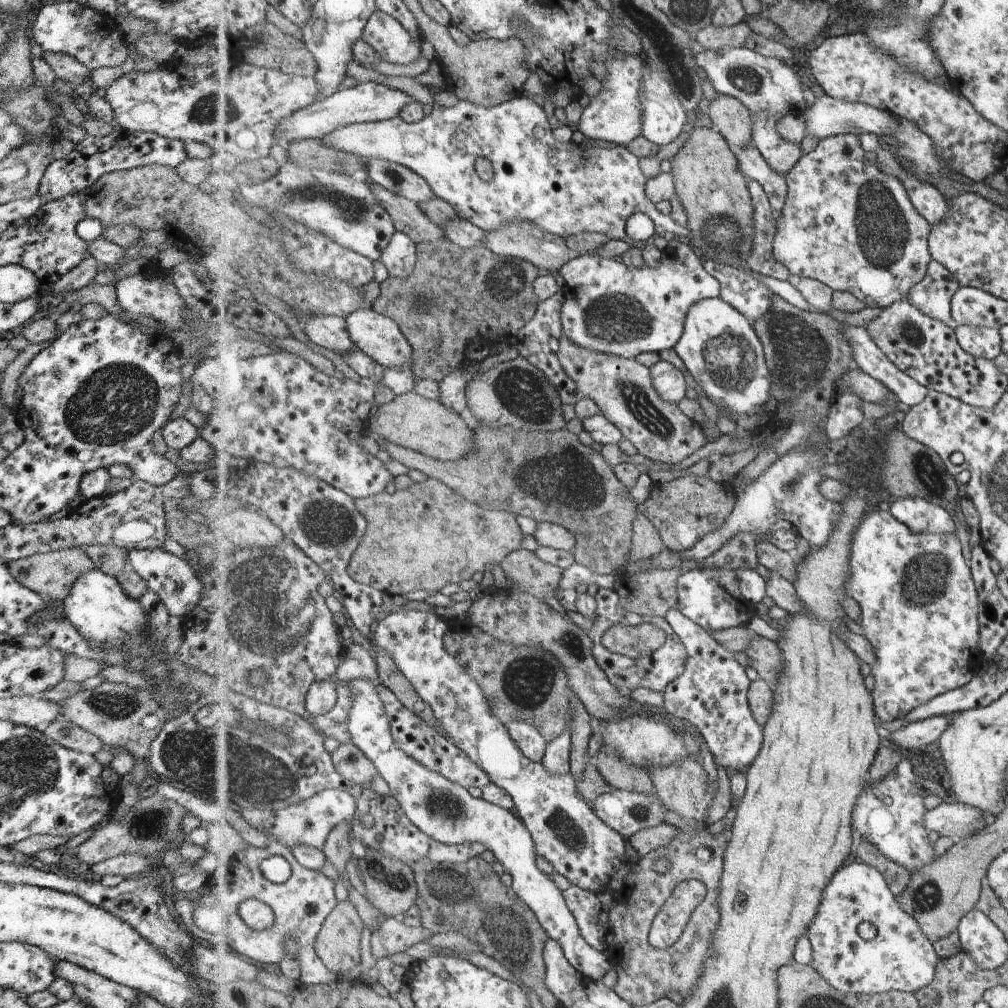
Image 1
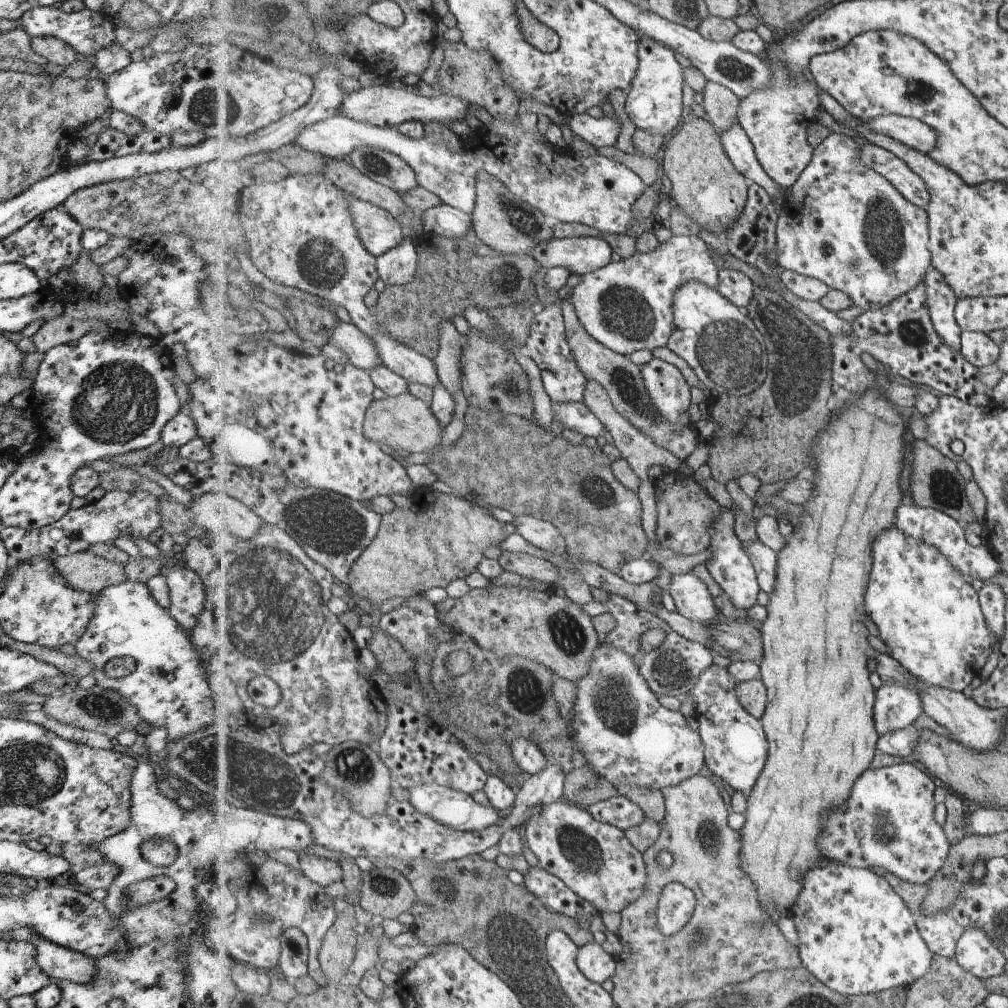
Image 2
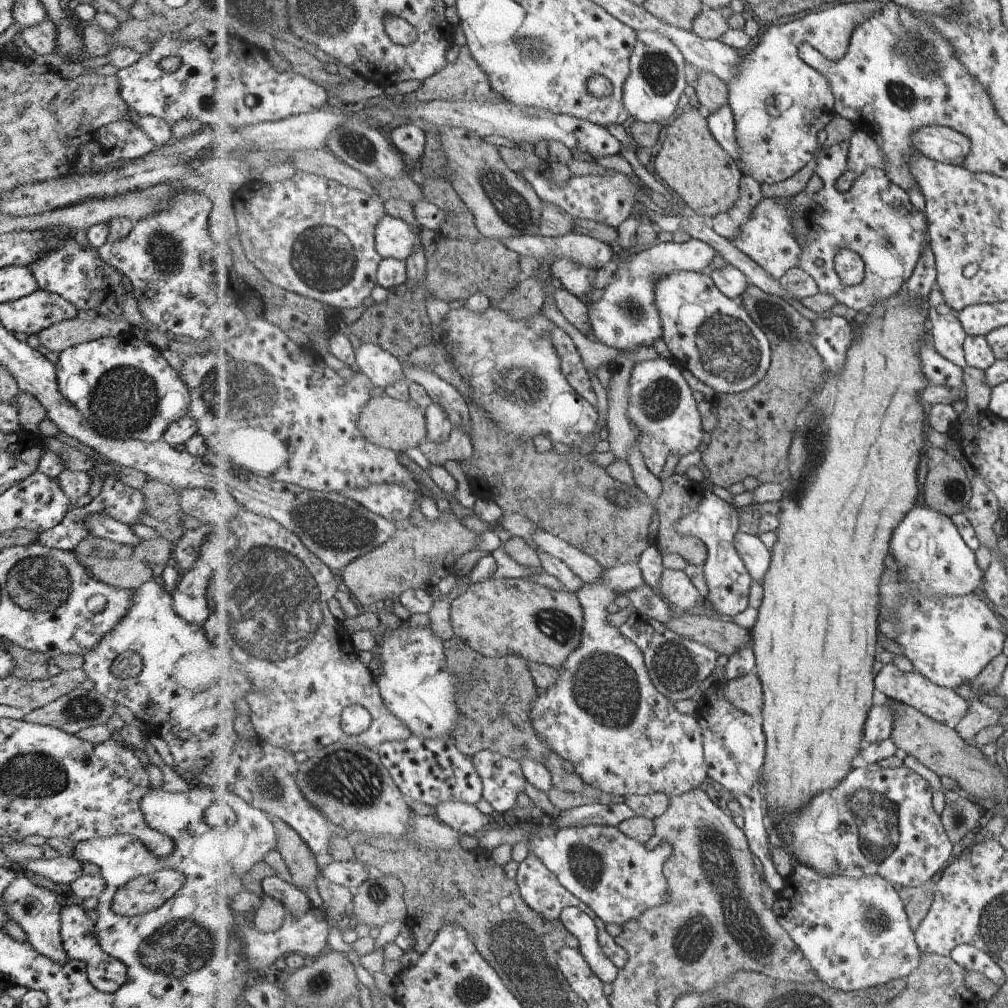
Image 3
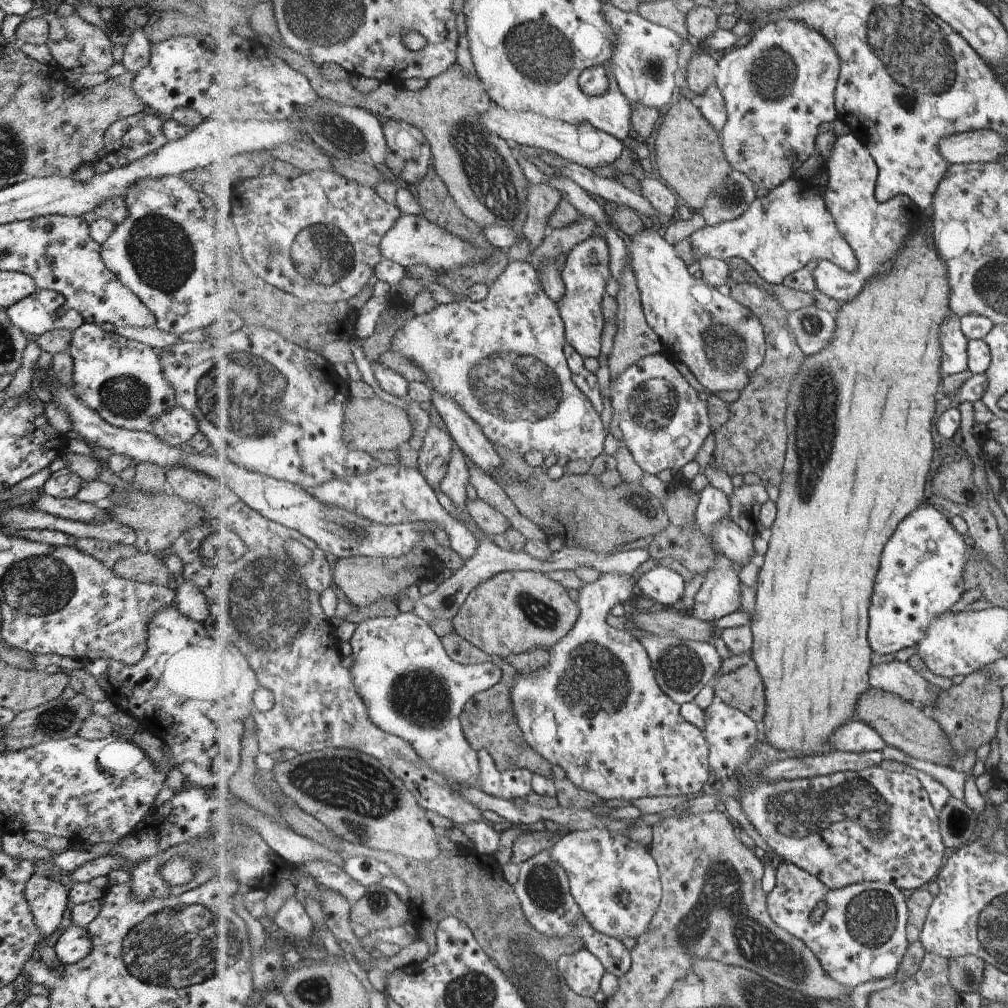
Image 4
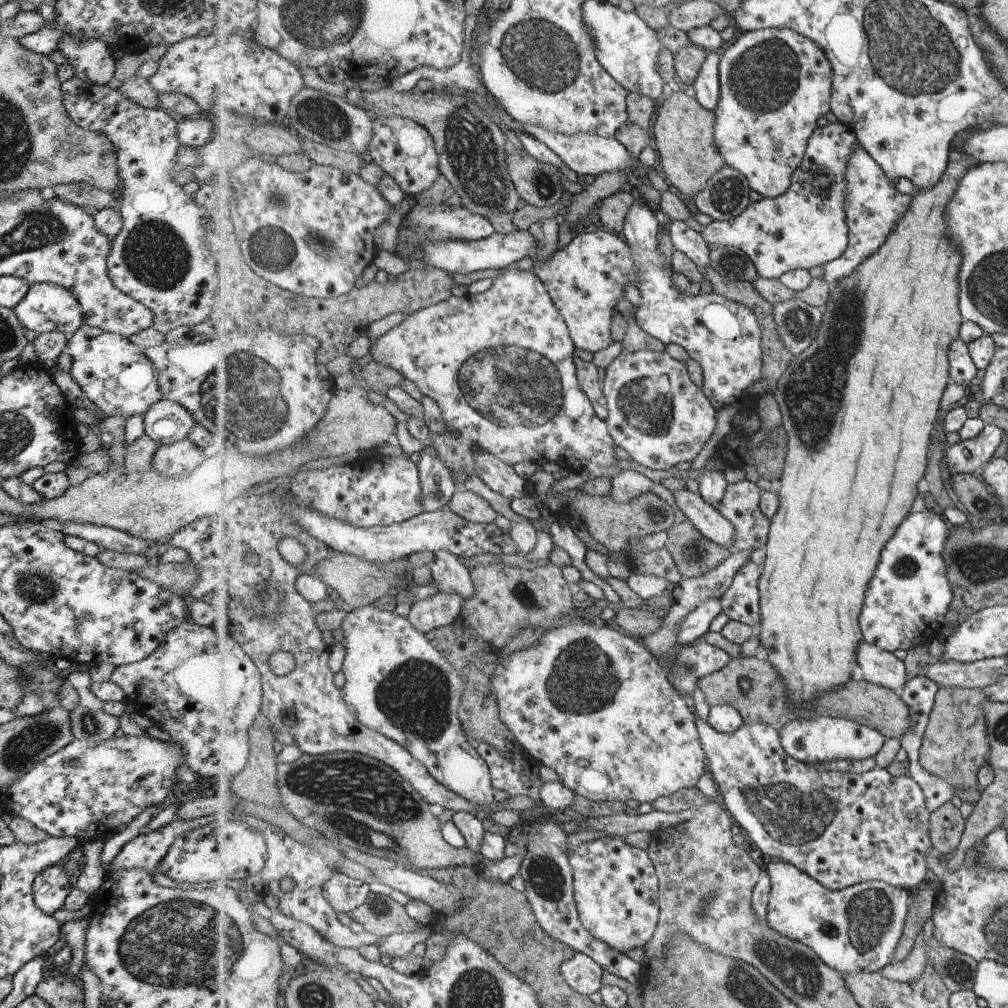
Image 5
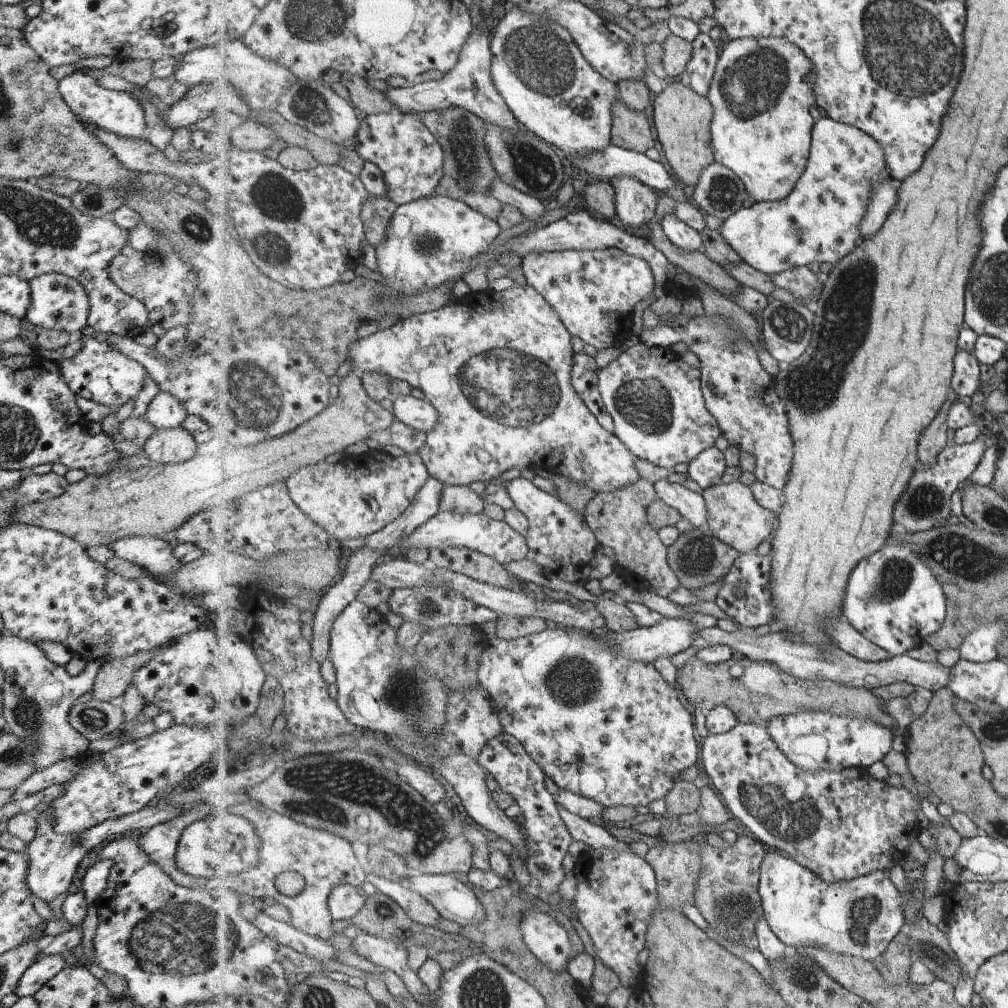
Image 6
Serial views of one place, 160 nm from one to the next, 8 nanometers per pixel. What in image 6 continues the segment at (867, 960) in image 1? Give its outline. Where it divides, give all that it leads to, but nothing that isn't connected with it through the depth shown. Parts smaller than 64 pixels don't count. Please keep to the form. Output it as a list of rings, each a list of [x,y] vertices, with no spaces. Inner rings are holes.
[[[769,850],[760,868],[764,918],[790,948],[819,947],[873,961],[906,929],[902,896],[887,871],[875,871],[850,881],[825,882],[793,857]]]

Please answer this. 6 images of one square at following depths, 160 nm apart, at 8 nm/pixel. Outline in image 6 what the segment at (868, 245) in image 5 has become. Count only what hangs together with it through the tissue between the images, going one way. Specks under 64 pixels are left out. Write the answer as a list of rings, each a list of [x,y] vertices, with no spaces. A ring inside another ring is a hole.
[[[893,178],[886,179],[874,187],[868,213],[862,222],[861,232],[864,234],[863,239],[879,233],[884,222],[888,220],[889,213],[896,208],[900,196],[895,182]]]

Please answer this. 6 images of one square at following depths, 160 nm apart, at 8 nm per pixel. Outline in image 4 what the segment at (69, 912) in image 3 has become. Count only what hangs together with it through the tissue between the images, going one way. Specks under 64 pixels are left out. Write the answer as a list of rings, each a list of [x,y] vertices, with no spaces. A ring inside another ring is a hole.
[[[70,924],[57,938],[54,951],[60,964],[74,964],[91,950],[91,938],[83,926]]]

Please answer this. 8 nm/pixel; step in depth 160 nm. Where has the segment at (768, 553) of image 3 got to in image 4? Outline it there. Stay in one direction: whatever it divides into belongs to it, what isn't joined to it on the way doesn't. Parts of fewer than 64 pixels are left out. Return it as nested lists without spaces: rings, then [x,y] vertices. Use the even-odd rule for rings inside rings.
[[[731,517],[715,524],[711,540],[717,550],[723,552],[733,563],[741,562],[743,566],[757,563],[761,566],[763,558],[753,555],[753,538]]]

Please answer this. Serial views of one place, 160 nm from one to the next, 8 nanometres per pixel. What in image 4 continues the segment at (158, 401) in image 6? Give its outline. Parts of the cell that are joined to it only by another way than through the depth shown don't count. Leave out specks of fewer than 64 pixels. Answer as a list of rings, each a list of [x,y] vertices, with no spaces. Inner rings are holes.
[[[175,406],[157,416],[151,433],[161,442],[173,447],[186,447],[189,438],[197,433],[197,422],[191,411]]]

